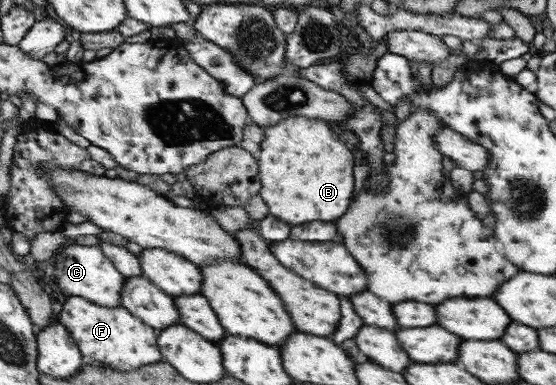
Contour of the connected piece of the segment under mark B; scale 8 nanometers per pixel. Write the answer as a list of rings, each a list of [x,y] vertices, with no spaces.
[[[291,116],[274,126],[265,127],[265,139],[260,153],[261,179],[264,188],[261,195],[266,204],[270,206],[270,212],[282,220],[286,220],[292,226],[304,225],[304,222],[314,220],[338,220],[346,214],[352,196],[355,194],[354,186],[354,153],[350,146],[339,139],[337,132],[327,120],[311,119],[305,116]]]

